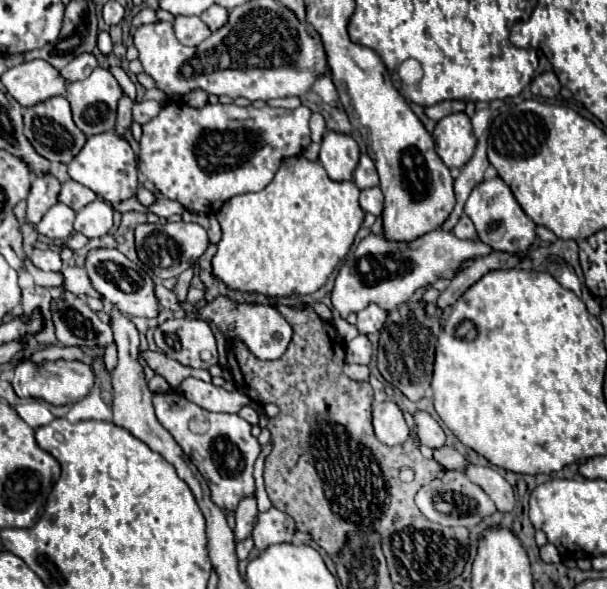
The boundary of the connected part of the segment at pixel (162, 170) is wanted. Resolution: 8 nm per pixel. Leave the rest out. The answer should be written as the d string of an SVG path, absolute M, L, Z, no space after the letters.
M182 101L168 103L152 121L142 125L138 167L142 175L162 191L164 197L182 203L188 211L218 213L224 201L242 193L262 191L274 179L282 159L300 155L310 145L310 109L304 105L292 111L264 107L262 119L250 119L251 117L252 106L241 107L219 102L194 109Z

